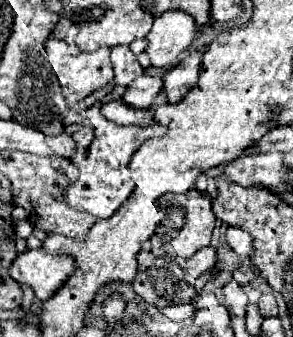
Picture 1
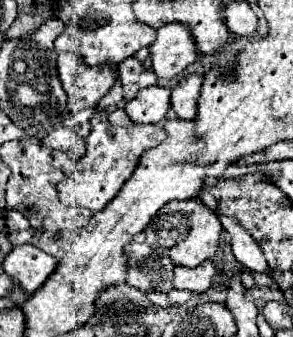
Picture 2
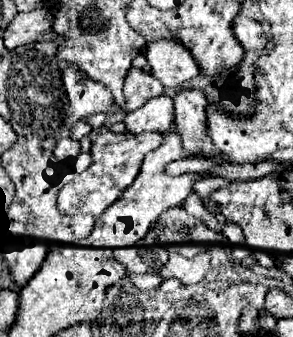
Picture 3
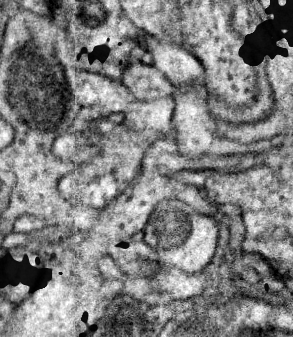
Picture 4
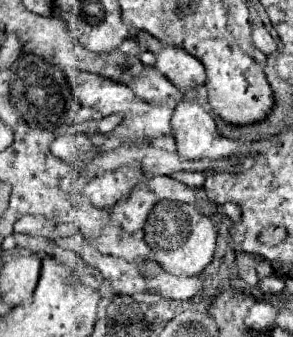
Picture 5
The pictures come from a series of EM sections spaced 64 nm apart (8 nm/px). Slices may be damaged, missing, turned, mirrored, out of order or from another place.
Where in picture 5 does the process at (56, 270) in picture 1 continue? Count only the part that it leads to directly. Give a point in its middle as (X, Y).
(17, 280)

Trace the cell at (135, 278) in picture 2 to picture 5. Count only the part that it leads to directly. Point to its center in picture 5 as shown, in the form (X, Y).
(32, 99)

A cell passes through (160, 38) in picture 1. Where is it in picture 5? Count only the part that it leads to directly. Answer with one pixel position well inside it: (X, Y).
(185, 72)

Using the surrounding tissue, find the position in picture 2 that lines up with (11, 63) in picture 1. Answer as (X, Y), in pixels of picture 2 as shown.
(5, 55)

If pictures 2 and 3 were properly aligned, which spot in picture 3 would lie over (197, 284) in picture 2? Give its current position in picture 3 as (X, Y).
(197, 271)

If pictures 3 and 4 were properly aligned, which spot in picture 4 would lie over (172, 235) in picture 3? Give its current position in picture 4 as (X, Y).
(172, 224)

